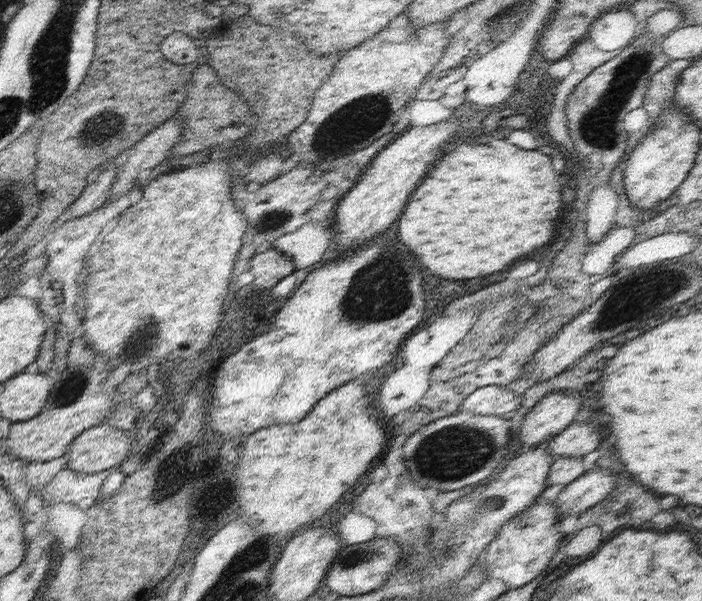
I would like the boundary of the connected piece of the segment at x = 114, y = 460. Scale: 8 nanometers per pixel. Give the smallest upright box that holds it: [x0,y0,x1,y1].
[66,424,135,474]

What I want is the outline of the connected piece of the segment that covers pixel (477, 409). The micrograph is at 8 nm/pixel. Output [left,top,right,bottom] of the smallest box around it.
[458,385,523,416]

